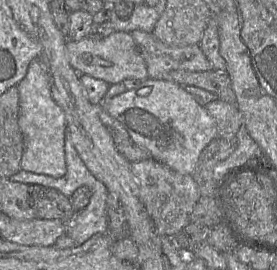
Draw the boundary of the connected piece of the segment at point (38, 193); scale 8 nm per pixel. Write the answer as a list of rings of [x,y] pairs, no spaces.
[[[29,185],[29,191],[38,218],[67,222],[76,215],[70,198],[58,190],[42,185]]]

